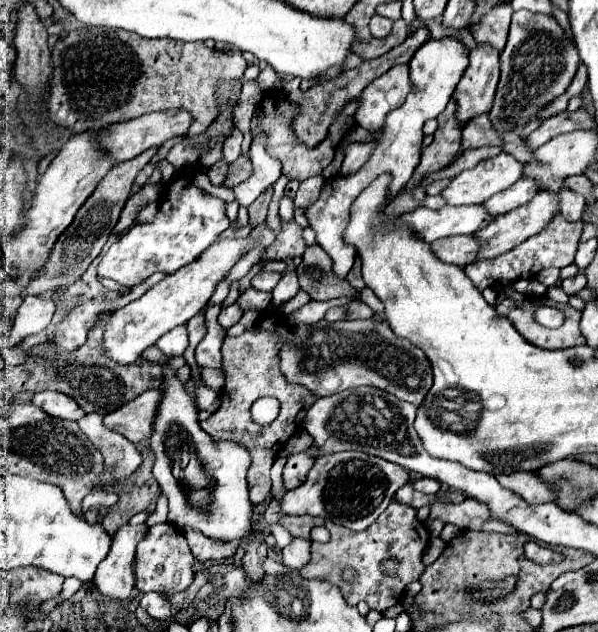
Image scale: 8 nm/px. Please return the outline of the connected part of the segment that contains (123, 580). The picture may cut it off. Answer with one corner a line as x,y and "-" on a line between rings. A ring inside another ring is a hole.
124,525
118,529
112,541
108,557
98,565
94,575
96,589
112,599
126,599
134,587
134,553
138,541
144,537
148,527

